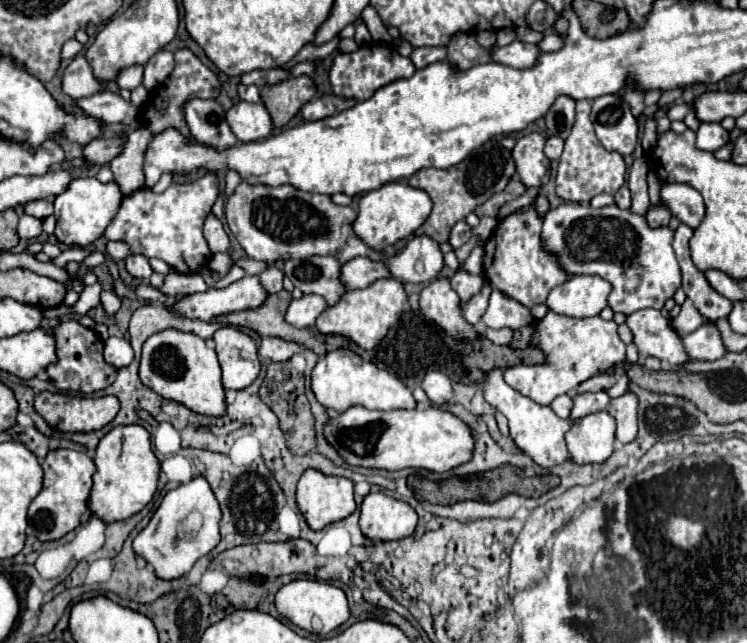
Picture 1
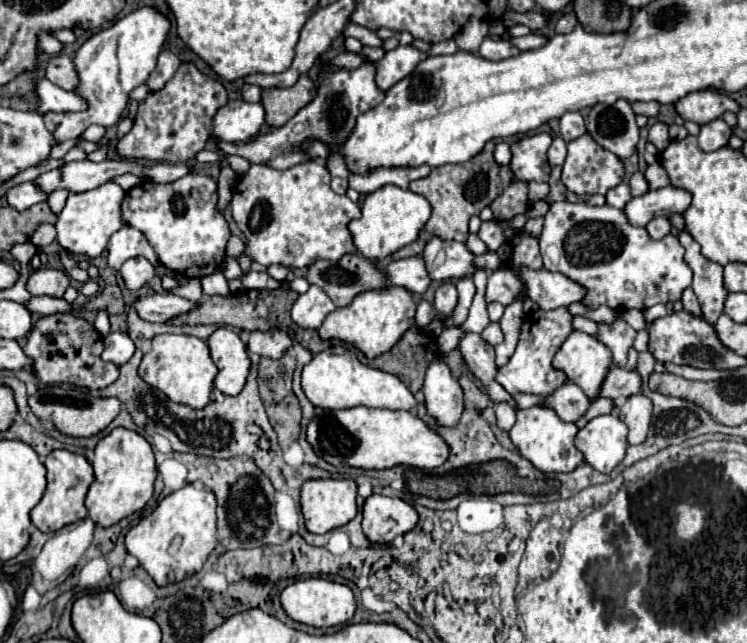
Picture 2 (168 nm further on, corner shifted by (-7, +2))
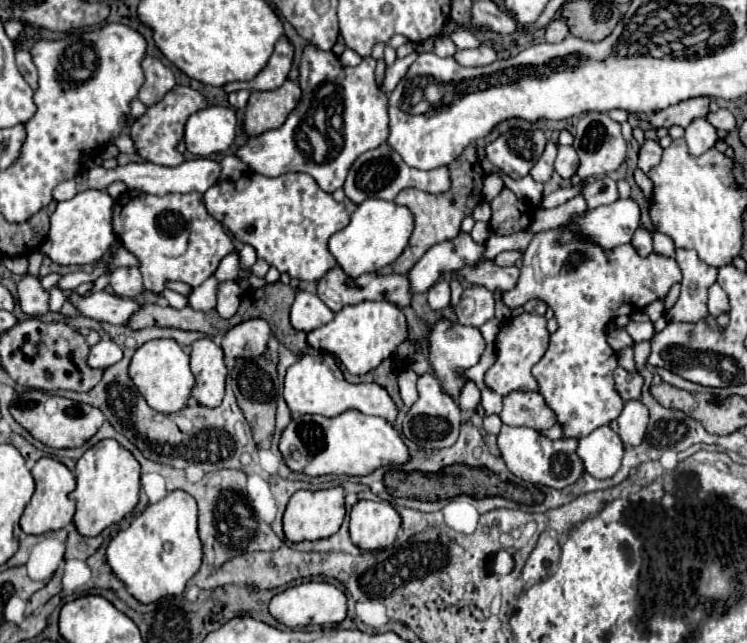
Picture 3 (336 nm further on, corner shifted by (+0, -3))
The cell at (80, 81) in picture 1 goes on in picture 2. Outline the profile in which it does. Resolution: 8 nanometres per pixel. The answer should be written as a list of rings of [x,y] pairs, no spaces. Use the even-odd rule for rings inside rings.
[[[63,52],[55,56],[47,68],[45,68],[45,78],[51,80],[53,84],[61,86],[63,90],[77,90],[79,86],[79,74],[75,74],[75,64],[73,64],[73,52]]]

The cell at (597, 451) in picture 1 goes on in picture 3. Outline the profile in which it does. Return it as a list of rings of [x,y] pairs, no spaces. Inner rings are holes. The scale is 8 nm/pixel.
[[[604,425],[580,439],[578,455],[586,473],[596,479],[610,479],[620,469],[624,445],[618,433],[614,433],[610,425]]]

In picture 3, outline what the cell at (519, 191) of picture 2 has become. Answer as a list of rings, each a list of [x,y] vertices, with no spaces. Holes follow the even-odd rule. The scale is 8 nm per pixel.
[[[502,189],[500,195],[492,199],[490,207],[492,207],[490,229],[496,235],[512,235],[516,231],[524,231],[532,221],[528,207],[510,189]]]

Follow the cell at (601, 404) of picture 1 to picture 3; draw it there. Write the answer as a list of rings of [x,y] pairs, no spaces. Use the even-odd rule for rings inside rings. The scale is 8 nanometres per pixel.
[[[508,393],[502,401],[502,411],[498,415],[506,425],[526,425],[536,431],[550,429],[556,423],[554,413],[546,407],[542,395],[538,393]]]

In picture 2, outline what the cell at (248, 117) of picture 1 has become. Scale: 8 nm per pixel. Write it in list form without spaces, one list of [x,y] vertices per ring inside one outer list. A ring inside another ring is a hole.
[[[231,100],[213,118],[213,138],[225,142],[247,142],[265,124],[265,108],[243,100]]]

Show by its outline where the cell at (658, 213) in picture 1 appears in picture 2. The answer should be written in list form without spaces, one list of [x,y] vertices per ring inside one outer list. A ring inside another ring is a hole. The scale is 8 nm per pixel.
[[[663,216],[653,218],[653,220],[647,224],[647,232],[649,232],[649,236],[655,238],[655,240],[663,238],[665,234],[669,234],[669,230],[671,230],[671,222],[669,222],[669,218],[663,218]]]

